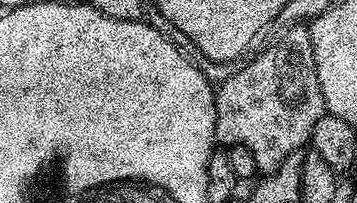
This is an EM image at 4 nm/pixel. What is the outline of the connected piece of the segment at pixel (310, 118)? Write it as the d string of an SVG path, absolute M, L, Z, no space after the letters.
M293 26L278 44L261 52L246 68L229 76L216 89L217 117L215 140L218 145L242 144L255 154L257 171L261 174L274 172L295 150L306 147L313 139L315 122L326 115L323 90L319 90L319 74L315 70L315 54L311 46L308 27Z

